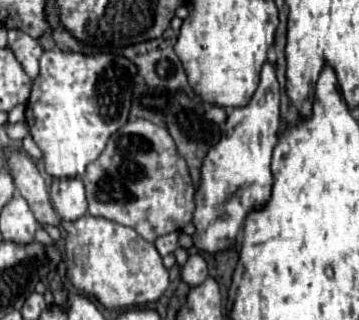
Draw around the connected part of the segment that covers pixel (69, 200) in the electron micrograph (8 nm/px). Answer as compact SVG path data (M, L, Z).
M55 178L51 182L51 202L65 222L73 222L87 214L85 186L81 178Z

